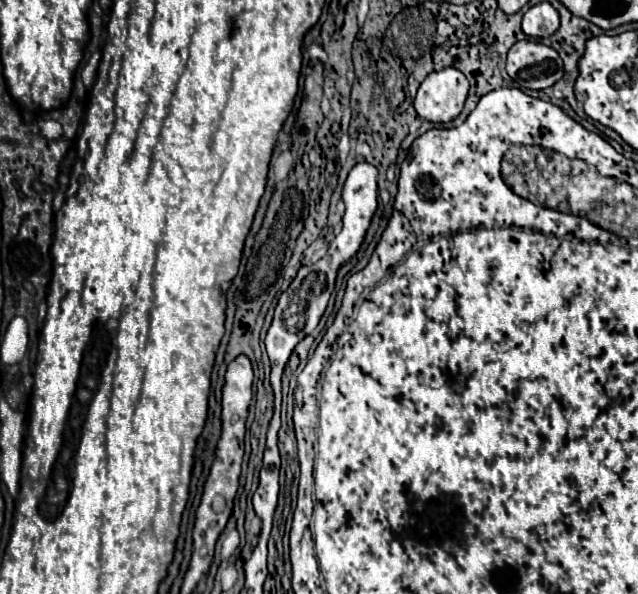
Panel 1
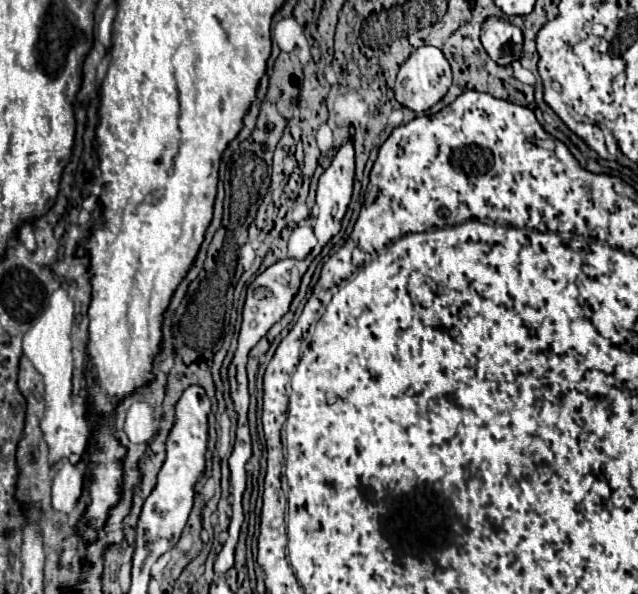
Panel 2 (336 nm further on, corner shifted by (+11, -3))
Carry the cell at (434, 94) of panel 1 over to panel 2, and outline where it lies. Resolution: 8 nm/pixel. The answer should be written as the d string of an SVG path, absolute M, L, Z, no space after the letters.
M421 46L411 52L411 56L401 64L397 82L395 82L395 98L399 104L413 112L425 112L435 106L451 86L451 66L445 60L443 52L435 46Z

